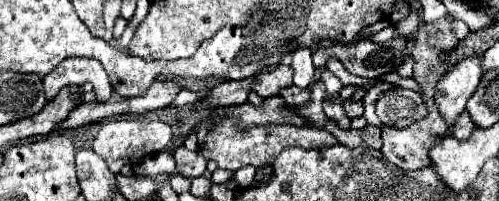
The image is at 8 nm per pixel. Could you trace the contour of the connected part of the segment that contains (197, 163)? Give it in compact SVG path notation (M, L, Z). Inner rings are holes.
M178 146L174 152L174 158L176 158L178 172L186 178L202 176L206 170L206 158L198 150L190 152L190 150L186 150L186 146Z

